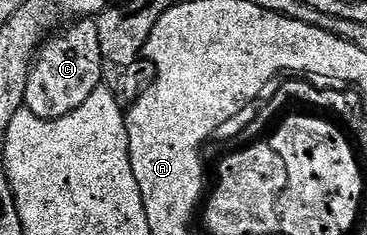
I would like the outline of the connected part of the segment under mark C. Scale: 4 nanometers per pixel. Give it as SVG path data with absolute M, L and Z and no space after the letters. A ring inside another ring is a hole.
M80 19L48 36L43 42L31 67L23 104L33 111L33 115L46 121L61 119L77 111L77 107L81 107L85 99L93 95L97 86L104 84L103 73L105 66L101 55L101 39L97 35L95 21Z

